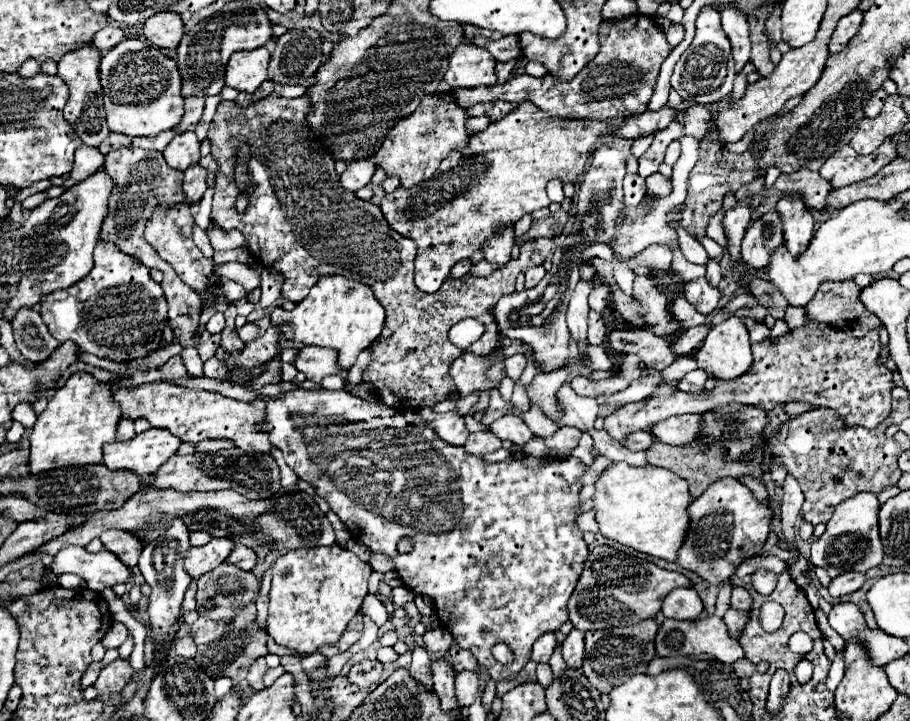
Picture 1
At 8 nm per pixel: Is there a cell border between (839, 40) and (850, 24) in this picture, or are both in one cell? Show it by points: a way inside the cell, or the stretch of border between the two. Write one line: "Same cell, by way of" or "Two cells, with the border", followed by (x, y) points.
Same cell, by way of (841, 29)

